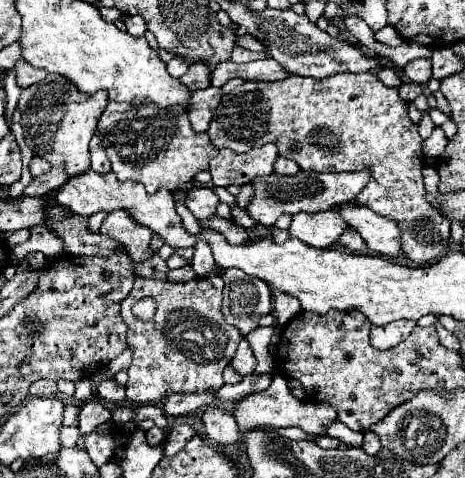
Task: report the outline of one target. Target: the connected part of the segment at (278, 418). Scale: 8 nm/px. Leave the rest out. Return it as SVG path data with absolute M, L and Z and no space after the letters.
M274 375L272 385L266 391L248 395L244 399L240 399L234 407L234 419L240 427L240 431L250 431L256 427L272 427L272 429L280 429L280 427L300 427L308 433L320 435L322 429L336 417L336 411L330 405L322 405L322 403L308 403L302 405L290 391L288 381L280 375Z

